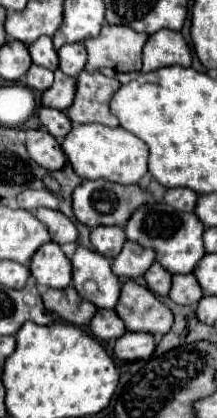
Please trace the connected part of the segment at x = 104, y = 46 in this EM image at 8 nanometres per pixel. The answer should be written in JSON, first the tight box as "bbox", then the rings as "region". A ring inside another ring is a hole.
{"bbox":[85,25,147,71],"region":[[[103,25],[101,35],[85,41],[89,61],[85,71],[113,67],[115,71],[141,71],[141,49],[147,33],[137,33],[125,25]]]}

